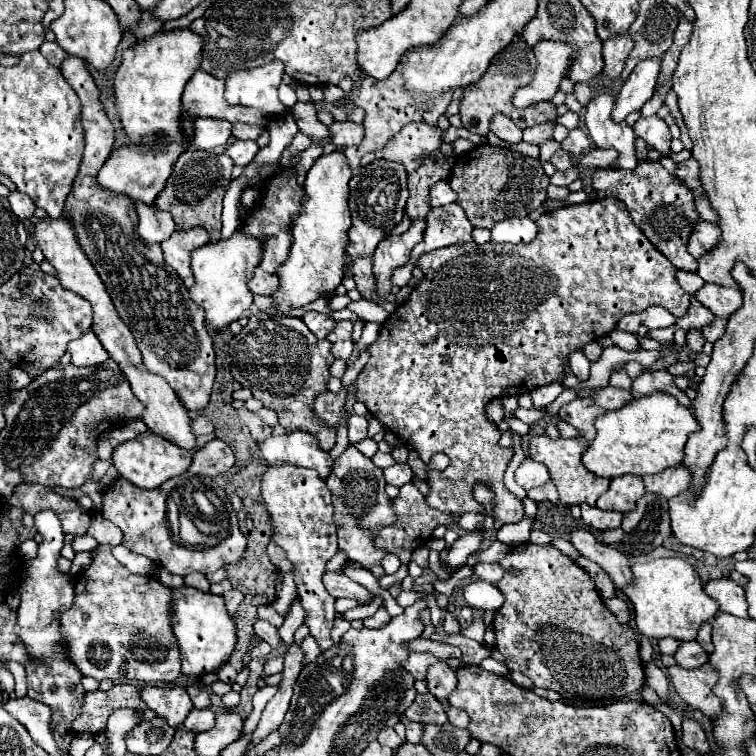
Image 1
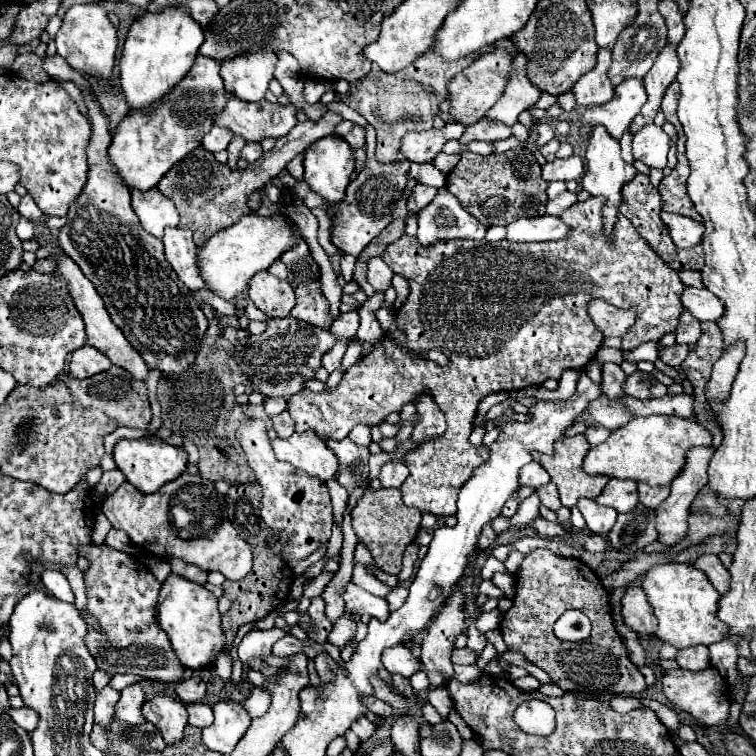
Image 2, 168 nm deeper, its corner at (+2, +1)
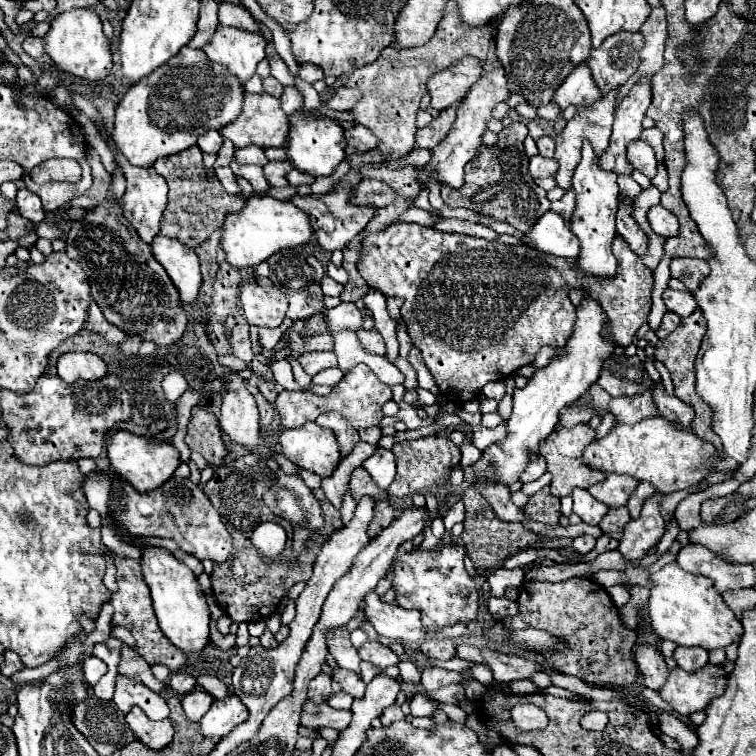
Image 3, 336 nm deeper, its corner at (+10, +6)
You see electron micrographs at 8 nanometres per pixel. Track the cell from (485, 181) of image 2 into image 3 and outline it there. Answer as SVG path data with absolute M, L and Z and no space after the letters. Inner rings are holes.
M522 121L510 123L498 133L498 141L492 147L482 145L478 155L464 167L464 185L456 191L442 189L442 199L450 207L466 207L476 213L486 213L498 221L512 225L514 229L528 233L532 225L550 209L546 191L540 189L528 171L528 155L524 153L524 139L528 129Z

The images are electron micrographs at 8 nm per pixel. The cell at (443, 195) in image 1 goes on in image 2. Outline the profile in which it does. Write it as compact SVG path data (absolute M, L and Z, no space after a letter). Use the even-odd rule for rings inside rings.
M416 184L414 190L412 190L412 194L410 194L410 198L408 198L408 210L412 210L412 212L422 210L424 206L428 206L428 204L432 202L432 198L436 196L436 192L438 192L438 190L432 188L432 186Z

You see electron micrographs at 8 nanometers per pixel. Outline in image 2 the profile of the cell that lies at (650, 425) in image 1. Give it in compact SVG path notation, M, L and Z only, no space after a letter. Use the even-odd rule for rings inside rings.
M636 416L628 424L614 430L606 442L590 448L584 458L586 474L602 474L610 478L630 478L636 482L646 482L650 486L670 484L674 476L684 466L686 450L690 446L708 446L712 444L712 434L700 426L694 418L680 416Z

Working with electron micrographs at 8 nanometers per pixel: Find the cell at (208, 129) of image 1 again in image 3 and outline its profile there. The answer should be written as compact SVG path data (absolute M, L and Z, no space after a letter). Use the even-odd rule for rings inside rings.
M210 129L198 137L198 147L202 153L218 153L220 145L222 145L222 135L214 129Z

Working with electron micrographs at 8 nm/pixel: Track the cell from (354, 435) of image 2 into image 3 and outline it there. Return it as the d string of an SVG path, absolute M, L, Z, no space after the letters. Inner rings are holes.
M368 427L368 429L360 429L360 441L366 441L366 443L372 443L372 445L378 445L380 437L382 437L382 429L380 427Z

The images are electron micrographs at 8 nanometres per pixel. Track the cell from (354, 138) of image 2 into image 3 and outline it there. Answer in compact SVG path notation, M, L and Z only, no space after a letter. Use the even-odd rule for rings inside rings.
M356 125L354 129L346 129L346 155L356 155L356 153L366 153L372 151L378 145L378 137L366 129L364 125Z

